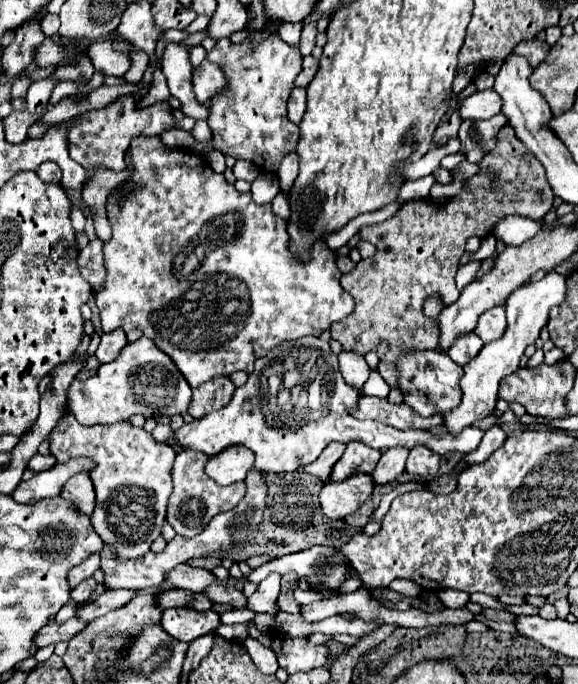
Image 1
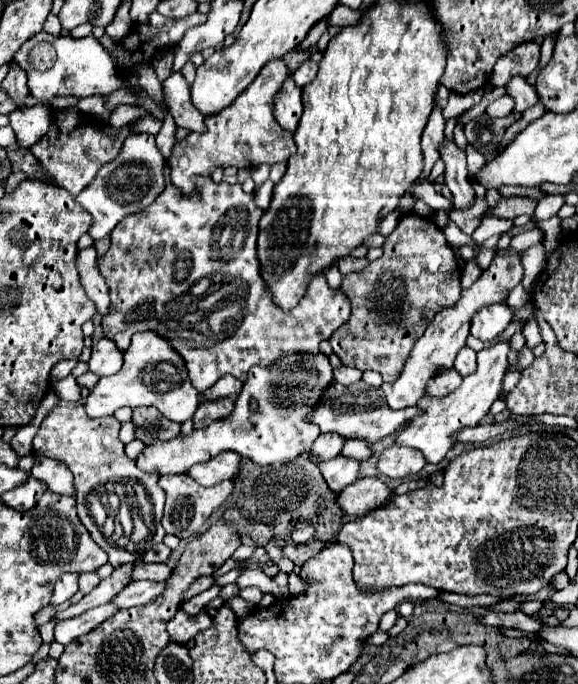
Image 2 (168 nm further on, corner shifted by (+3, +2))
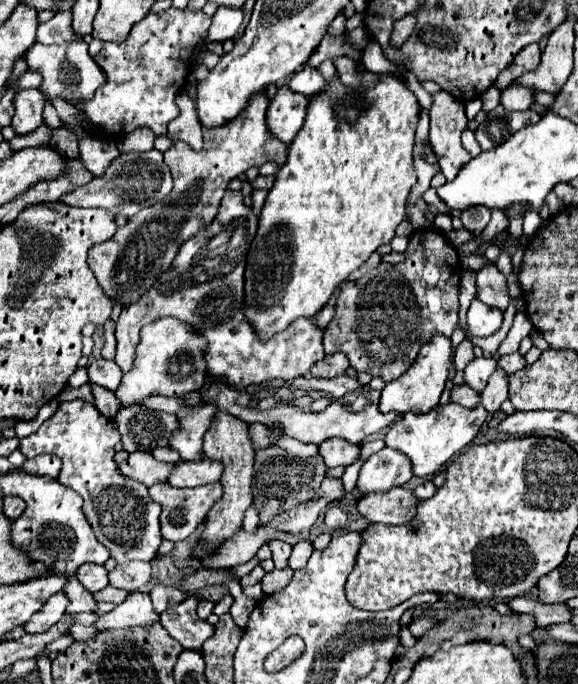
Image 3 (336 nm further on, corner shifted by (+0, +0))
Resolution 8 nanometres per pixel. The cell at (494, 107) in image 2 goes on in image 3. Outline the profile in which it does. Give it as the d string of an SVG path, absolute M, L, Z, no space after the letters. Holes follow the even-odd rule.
M514 82L502 92L500 104L506 110L528 110L534 104L534 88L520 86Z

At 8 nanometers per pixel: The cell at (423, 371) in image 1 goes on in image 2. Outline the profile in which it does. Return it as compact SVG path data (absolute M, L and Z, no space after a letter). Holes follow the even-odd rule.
M455 368L445 370L445 372L439 372L437 376L433 376L433 380L429 380L425 396L443 398L449 392L453 392L457 388L457 384L461 384L461 376L459 376L459 372Z

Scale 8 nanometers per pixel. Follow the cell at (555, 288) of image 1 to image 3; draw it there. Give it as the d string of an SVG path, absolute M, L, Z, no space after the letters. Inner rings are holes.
M450 402L442 408L432 408L428 414L404 414L400 416L388 430L384 442L388 448L400 450L402 454L408 456L408 460L412 462L412 474L418 478L424 476L432 476L436 474L454 454L458 454L462 448L466 448L472 438L476 436L476 432L480 430L482 422L486 420L488 412L484 410L484 406L476 406L472 410L462 408L456 402Z

